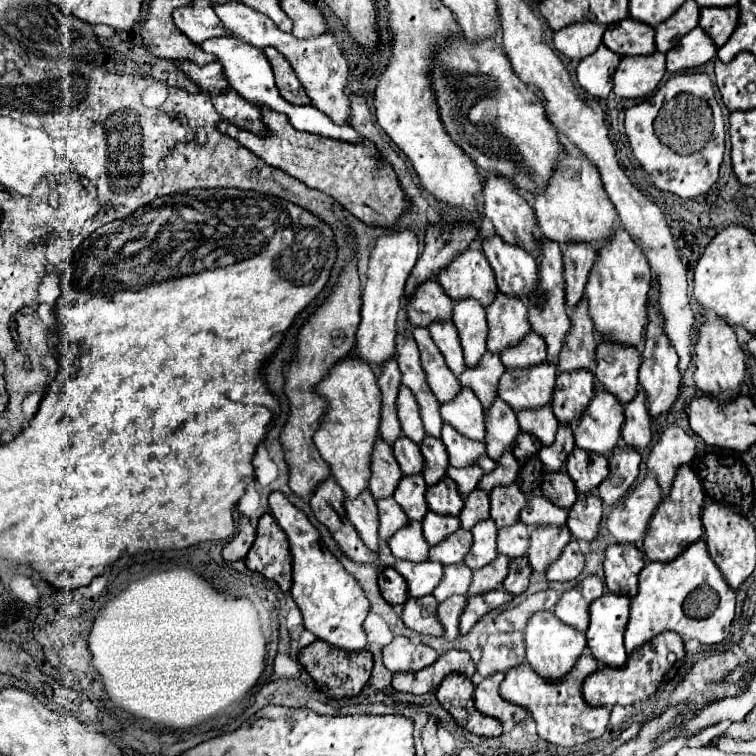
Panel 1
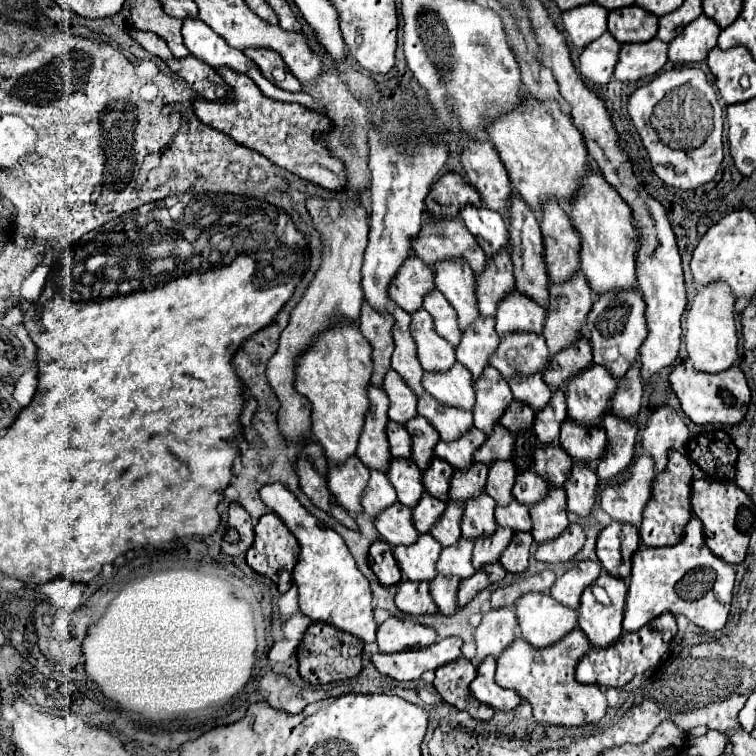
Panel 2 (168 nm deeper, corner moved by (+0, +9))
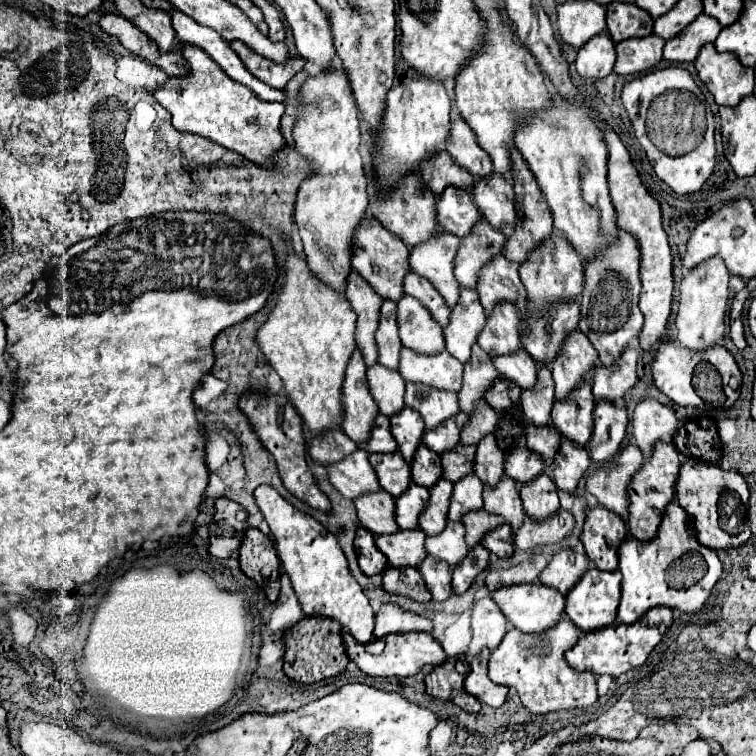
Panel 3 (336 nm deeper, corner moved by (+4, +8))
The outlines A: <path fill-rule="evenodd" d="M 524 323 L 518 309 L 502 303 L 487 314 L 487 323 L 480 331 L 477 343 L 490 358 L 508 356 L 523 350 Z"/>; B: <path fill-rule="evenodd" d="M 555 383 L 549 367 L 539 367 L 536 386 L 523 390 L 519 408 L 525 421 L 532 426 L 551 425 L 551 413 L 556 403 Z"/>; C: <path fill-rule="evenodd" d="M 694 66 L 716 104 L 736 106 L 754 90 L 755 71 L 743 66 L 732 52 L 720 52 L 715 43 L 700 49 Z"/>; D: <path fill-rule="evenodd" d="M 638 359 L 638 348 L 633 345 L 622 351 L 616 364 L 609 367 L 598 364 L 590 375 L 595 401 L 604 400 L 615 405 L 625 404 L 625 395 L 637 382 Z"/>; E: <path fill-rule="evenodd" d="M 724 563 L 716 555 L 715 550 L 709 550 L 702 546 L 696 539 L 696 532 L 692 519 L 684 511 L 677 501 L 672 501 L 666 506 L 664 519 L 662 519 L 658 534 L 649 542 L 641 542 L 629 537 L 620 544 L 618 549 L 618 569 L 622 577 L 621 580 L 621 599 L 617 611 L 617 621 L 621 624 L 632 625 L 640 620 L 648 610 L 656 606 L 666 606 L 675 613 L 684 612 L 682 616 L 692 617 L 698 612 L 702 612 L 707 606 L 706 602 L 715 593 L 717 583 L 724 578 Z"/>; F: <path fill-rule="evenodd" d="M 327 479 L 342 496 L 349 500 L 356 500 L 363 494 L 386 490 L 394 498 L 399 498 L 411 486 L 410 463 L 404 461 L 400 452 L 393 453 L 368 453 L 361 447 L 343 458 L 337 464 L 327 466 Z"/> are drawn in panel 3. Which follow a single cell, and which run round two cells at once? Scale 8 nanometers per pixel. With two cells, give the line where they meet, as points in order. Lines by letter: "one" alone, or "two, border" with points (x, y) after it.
A: one
B: one
C: one
D: one
E: one
F: two, border (369, 453), (368, 461), (382, 488)

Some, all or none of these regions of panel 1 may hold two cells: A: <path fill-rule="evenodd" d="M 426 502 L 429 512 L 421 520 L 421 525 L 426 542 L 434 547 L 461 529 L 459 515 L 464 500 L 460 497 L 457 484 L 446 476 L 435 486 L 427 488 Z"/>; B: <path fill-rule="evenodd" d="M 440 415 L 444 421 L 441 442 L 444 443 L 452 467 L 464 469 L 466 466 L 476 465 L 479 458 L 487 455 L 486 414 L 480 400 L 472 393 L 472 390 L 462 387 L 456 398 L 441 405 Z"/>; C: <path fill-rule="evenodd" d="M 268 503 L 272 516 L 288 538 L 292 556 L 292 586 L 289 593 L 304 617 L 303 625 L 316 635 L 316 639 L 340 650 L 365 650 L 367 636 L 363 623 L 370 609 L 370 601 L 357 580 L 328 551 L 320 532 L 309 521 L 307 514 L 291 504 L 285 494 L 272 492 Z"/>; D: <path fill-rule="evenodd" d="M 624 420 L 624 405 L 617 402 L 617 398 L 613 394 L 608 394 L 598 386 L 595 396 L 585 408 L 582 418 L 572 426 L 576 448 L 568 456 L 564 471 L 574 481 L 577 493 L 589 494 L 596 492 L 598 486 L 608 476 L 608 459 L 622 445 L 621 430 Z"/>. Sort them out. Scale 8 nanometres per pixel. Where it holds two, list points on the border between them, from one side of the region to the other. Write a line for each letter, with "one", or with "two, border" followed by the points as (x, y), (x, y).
A: two, border (429, 511), (444, 514), (458, 517)
B: two, border (444, 423), (446, 422), (451, 425), (472, 440), (484, 442)
C: one
D: two, border (576, 447), (586, 449), (607, 459)

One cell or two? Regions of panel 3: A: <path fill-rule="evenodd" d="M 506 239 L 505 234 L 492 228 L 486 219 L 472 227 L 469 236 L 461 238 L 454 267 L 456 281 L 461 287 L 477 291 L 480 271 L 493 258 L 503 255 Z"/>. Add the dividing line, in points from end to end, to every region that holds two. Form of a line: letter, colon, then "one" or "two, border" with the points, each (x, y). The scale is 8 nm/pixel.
A: one

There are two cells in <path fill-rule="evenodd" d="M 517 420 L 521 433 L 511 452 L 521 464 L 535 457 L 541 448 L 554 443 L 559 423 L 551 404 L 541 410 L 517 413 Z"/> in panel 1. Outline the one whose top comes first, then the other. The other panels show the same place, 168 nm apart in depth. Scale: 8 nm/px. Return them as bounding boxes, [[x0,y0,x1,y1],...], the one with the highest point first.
[[517,404,559,447],[511,433,543,464]]

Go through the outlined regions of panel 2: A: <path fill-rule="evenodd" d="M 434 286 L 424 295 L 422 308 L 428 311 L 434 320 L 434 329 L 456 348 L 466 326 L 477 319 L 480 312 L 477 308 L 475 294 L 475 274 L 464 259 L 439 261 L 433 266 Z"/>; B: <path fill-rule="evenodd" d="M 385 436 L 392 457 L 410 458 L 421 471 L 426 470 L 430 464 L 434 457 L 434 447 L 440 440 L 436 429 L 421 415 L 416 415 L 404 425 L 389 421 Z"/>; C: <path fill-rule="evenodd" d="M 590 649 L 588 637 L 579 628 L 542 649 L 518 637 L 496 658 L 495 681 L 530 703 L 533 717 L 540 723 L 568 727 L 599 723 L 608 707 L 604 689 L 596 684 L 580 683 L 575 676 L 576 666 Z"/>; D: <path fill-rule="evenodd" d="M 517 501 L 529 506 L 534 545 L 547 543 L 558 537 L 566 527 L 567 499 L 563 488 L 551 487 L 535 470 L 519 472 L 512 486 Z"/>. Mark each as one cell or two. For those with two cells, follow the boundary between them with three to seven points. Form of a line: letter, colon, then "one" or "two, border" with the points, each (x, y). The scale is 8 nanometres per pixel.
A: two, border (435, 287), (455, 310), (458, 328), (461, 332)
B: two, border (403, 425), (411, 440), (409, 457)
C: one
D: two, border (550, 486), (542, 498), (529, 506)

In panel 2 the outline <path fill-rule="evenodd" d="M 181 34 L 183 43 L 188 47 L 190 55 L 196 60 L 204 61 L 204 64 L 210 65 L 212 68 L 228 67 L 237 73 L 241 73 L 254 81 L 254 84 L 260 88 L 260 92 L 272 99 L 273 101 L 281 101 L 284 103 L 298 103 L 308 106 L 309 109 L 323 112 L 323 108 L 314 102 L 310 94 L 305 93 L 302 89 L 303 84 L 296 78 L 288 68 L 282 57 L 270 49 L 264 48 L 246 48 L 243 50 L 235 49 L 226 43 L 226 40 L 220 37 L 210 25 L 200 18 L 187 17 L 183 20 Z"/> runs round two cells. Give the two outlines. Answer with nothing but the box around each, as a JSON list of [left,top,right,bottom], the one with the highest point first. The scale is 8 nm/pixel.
[[181,17,323,112],[243,48,303,92]]

